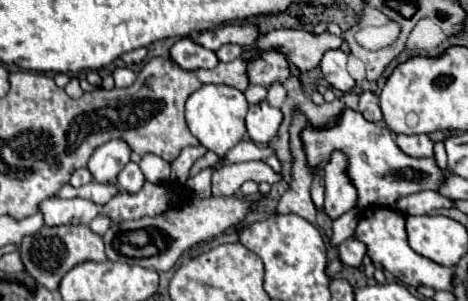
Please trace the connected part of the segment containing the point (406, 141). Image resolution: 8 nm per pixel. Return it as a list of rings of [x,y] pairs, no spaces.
[[[400,134],[400,136],[396,136],[396,144],[408,156],[434,158],[434,142],[426,134],[416,134],[416,136]]]

